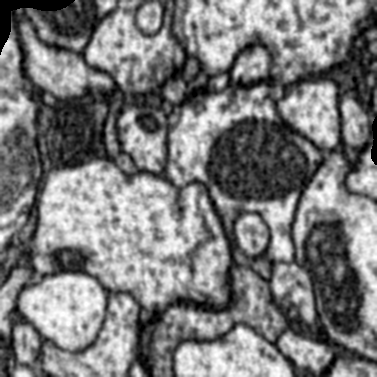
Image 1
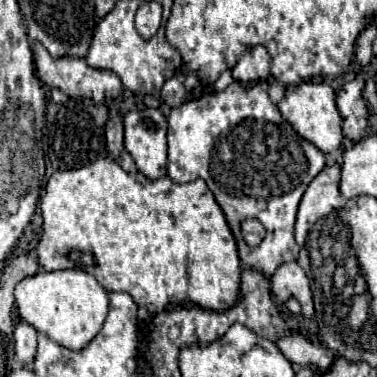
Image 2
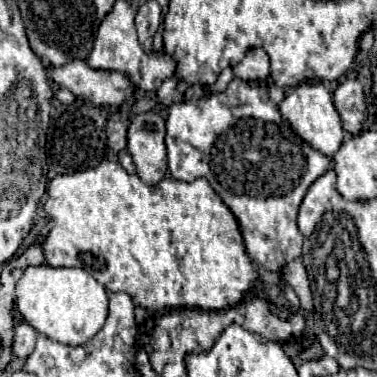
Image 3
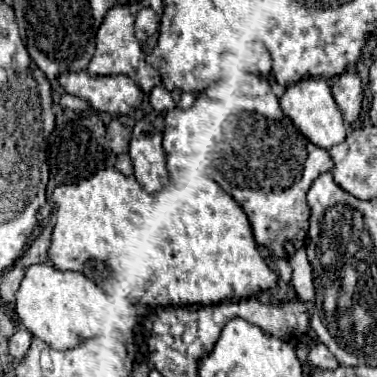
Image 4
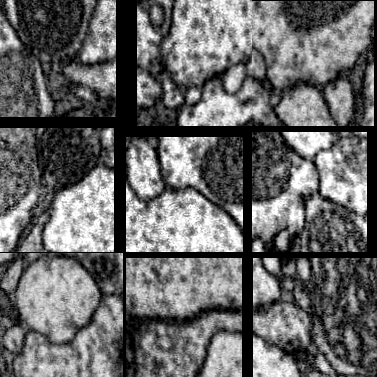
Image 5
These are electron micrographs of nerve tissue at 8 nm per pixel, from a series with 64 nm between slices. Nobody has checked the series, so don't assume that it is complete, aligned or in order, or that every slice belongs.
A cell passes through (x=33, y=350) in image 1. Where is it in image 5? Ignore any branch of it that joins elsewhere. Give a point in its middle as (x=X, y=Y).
(x=14, y=340)

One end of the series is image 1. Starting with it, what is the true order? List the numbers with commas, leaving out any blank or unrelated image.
1, 2, 3, 4, 5

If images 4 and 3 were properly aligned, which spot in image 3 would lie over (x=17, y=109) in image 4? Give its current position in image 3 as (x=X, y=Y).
(x=19, y=104)

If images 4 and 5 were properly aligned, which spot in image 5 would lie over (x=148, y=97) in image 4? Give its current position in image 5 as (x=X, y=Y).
(x=161, y=92)

